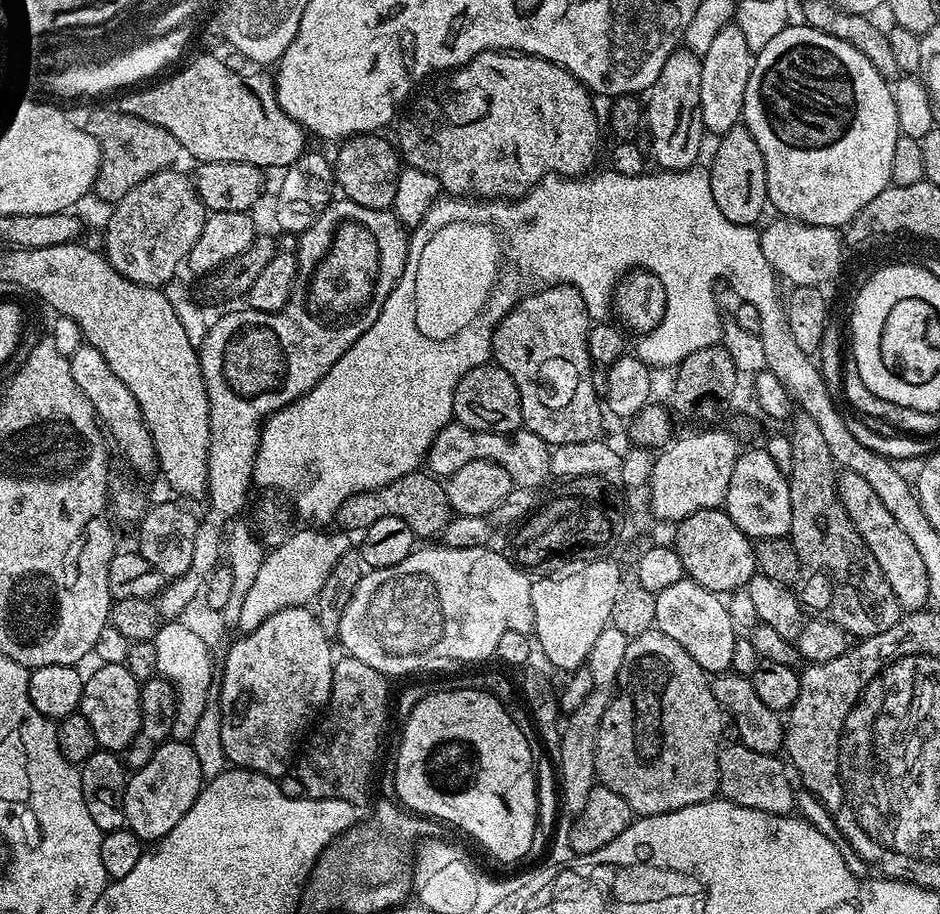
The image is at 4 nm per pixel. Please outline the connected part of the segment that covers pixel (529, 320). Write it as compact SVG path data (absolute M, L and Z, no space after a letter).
M553 284L550 288L542 288L538 292L532 292L525 296L519 304L511 308L502 318L502 322L496 327L496 333L492 335L492 360L510 378L514 378L514 386L518 386L520 395L520 405L522 406L522 418L524 419L523 427L530 429L538 438L542 438L550 446L557 446L564 443L590 442L601 435L601 424L605 413L602 411L601 397L597 396L594 385L591 381L593 372L592 355L588 352L588 332L590 329L590 317L586 310L586 302L582 302L582 294L571 284Z

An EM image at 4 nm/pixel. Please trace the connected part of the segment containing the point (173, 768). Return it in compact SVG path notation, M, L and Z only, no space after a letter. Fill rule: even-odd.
M169 739L157 750L146 766L135 769L124 785L124 822L142 842L161 840L194 806L206 781L202 776L198 757L188 742Z

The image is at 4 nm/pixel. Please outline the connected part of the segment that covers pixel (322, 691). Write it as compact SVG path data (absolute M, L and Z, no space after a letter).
M308 606L278 610L278 614L270 614L270 618L266 618L266 622L262 622L262 626L258 626L258 630L244 632L241 637L241 640L236 640L229 646L228 653L224 656L224 673L222 673L221 676L219 673L218 676L218 701L221 710L222 747L227 756L227 763L238 768L247 768L249 772L261 772L264 776L271 776L273 778L289 775L290 765L294 760L294 752L292 756L292 747L296 744L295 736L307 726L308 719L310 719L316 711L317 715L328 703L328 695L332 689L332 666L334 663L334 655L332 656L333 641L323 632L315 611Z

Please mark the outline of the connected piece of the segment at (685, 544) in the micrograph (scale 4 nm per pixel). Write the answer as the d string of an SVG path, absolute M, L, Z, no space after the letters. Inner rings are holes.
M720 508L698 510L679 521L674 547L678 558L682 558L685 577L711 592L725 594L735 588L747 589L750 578L757 575L753 541Z

